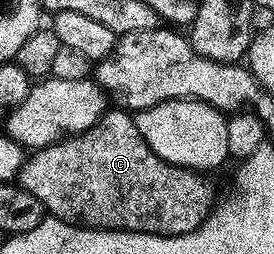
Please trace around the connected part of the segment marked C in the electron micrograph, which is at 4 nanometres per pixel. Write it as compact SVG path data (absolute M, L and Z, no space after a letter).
M125 109L107 110L98 123L92 125L84 133L72 135L69 139L61 139L60 142L47 147L39 147L31 155L34 156L31 159L29 156L23 162L22 168L18 170L16 176L18 186L28 189L28 193L32 193L32 197L36 197L36 201L40 201L42 208L53 218L63 219L66 223L71 223L73 227L93 227L96 231L139 231L149 235L183 235L196 230L216 206L214 191L210 188L209 181L206 180L209 178L197 171L189 171L187 167L177 167L171 163L165 163L163 159L156 157L156 153L152 153L152 149L144 141L144 137L140 137L140 129L136 129L134 124L134 115Z

